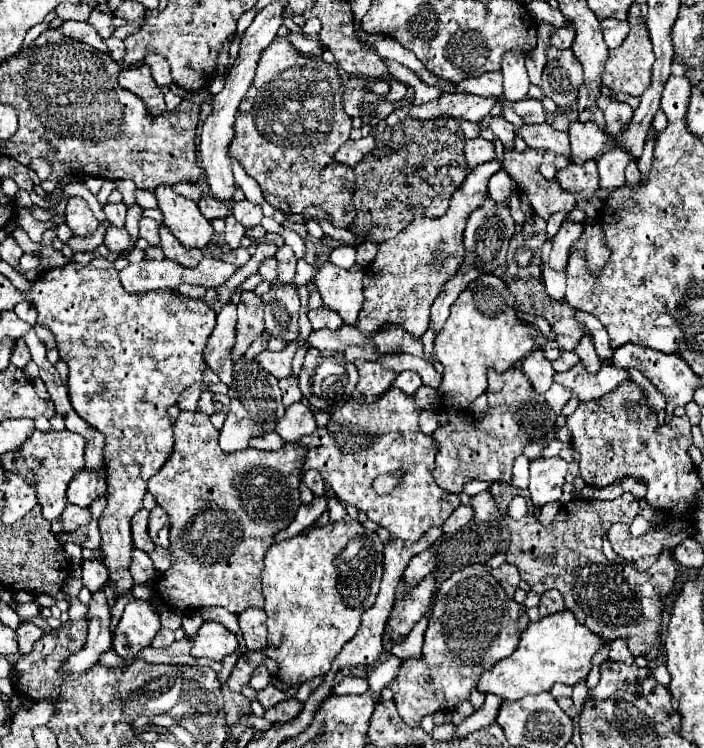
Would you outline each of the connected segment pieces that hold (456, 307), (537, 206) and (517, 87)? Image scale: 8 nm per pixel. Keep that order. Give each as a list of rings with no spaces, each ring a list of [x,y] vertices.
[[[482,275],[478,281],[472,281],[450,307],[450,317],[436,335],[434,353],[444,365],[440,395],[446,395],[454,401],[456,407],[466,409],[478,395],[484,393],[486,369],[494,367],[496,371],[506,371],[516,361],[524,359],[526,353],[534,349],[538,329],[530,323],[524,323],[516,315],[514,297],[510,287],[502,277]]]
[[[502,115],[500,117],[484,117],[482,123],[480,123],[480,129],[482,127],[490,127],[494,131],[494,135],[504,143],[504,171],[518,183],[520,189],[524,189],[524,195],[528,197],[530,207],[532,207],[532,211],[538,217],[542,217],[544,221],[548,221],[550,215],[554,215],[558,211],[572,211],[574,209],[574,197],[570,193],[562,193],[562,189],[560,189],[560,185],[558,185],[556,179],[548,181],[548,179],[544,179],[540,175],[538,167],[542,163],[542,153],[538,149],[528,149],[524,153],[520,153],[520,151],[514,149],[514,137],[516,137],[516,133],[514,133],[514,125],[512,123],[508,123]]]
[[[504,53],[500,71],[504,75],[504,99],[506,101],[526,99],[530,81],[524,67],[524,53]]]

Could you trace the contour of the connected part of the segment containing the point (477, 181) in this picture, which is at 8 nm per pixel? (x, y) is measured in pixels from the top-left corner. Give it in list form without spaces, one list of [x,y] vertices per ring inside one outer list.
[[[494,159],[486,165],[478,165],[460,189],[454,191],[448,211],[440,219],[416,217],[404,231],[394,239],[382,241],[378,245],[378,255],[374,263],[364,269],[364,307],[358,315],[356,327],[364,335],[376,333],[384,323],[398,323],[416,337],[422,337],[428,329],[430,307],[444,283],[454,277],[456,269],[464,259],[462,231],[466,227],[468,215],[478,209],[488,197],[490,177],[502,169],[502,161]]]

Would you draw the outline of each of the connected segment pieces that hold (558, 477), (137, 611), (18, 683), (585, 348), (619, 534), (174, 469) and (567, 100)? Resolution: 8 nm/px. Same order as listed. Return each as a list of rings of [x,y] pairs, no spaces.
[[[538,457],[530,461],[530,499],[536,507],[550,501],[558,501],[562,495],[564,477],[568,473],[568,463],[562,457]]]
[[[132,601],[126,605],[124,615],[114,631],[112,649],[124,659],[134,661],[134,657],[148,645],[152,645],[154,635],[160,629],[158,615],[152,611],[148,601]]]
[[[72,564],[70,575],[66,580],[63,590],[70,597],[70,619],[66,623],[62,623],[60,629],[48,633],[48,645],[40,645],[40,641],[34,645],[32,653],[22,655],[12,671],[12,683],[16,687],[16,691],[20,695],[28,695],[32,699],[42,699],[42,697],[58,697],[58,689],[56,683],[60,681],[58,677],[58,669],[62,667],[62,663],[66,661],[66,657],[78,653],[78,649],[82,649],[82,645],[86,643],[86,605],[82,605],[78,599],[78,594],[83,587],[81,579],[81,567]]]
[[[584,335],[584,337],[580,339],[580,343],[576,345],[574,351],[578,353],[580,361],[584,363],[584,367],[586,367],[590,373],[594,373],[594,369],[600,369],[600,367],[602,367],[602,361],[600,361],[598,355],[596,355],[596,349],[594,349],[594,343],[592,343],[592,337],[590,337],[590,335]]]
[[[624,523],[613,524],[607,531],[607,539],[614,551],[638,571],[650,569],[662,549],[672,549],[686,537],[688,535],[672,535],[666,531],[650,531],[640,537],[632,537],[629,526]]]
[[[184,411],[178,415],[174,421],[174,449],[162,469],[148,481],[148,491],[154,495],[158,505],[166,509],[172,523],[172,565],[156,581],[156,593],[170,609],[184,613],[218,605],[240,615],[248,607],[264,607],[264,551],[272,545],[272,537],[290,525],[300,505],[298,483],[304,453],[304,447],[292,443],[286,443],[280,451],[244,449],[238,453],[224,453],[218,449],[218,429],[210,423],[210,415],[202,411]]]
[[[552,45],[546,49],[548,63],[542,71],[540,89],[546,97],[556,101],[558,109],[570,107],[578,97],[578,87],[582,83],[582,65],[570,53],[570,49],[562,51]]]

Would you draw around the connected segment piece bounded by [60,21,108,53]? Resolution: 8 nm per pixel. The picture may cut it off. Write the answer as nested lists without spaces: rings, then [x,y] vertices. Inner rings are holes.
[[[64,21],[64,23],[60,25],[60,29],[62,29],[62,33],[64,33],[66,37],[74,37],[76,41],[82,41],[82,43],[86,43],[86,45],[92,45],[92,47],[98,49],[98,51],[108,53],[108,47],[106,47],[104,41],[98,37],[98,33],[96,33],[96,29],[94,29],[92,25],[80,23],[80,21]]]

